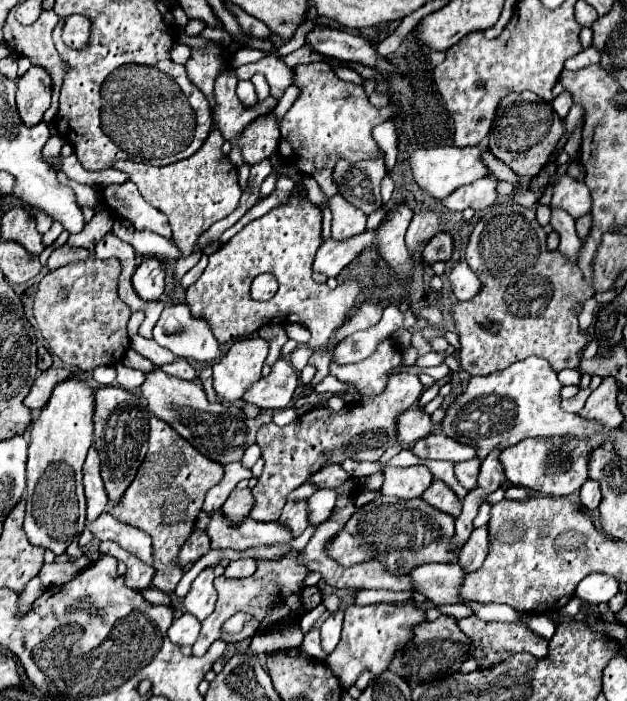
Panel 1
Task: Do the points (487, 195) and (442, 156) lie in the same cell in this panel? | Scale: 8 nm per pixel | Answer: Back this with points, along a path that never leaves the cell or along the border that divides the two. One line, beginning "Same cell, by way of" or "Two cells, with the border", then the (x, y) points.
Two cells, with the border (440, 200), (448, 197), (455, 189), (463, 185), (470, 185), (473, 181), (490, 176)

